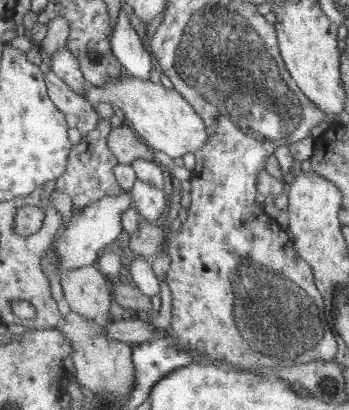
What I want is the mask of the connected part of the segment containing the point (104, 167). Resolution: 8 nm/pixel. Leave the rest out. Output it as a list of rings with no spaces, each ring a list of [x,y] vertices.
[[[99,117],[98,127],[82,136],[80,143],[71,150],[71,161],[67,173],[58,181],[57,190],[67,193],[73,199],[74,207],[87,207],[99,202],[105,196],[121,194],[123,188],[115,175],[115,168],[121,163],[109,145],[114,130],[109,119]]]

